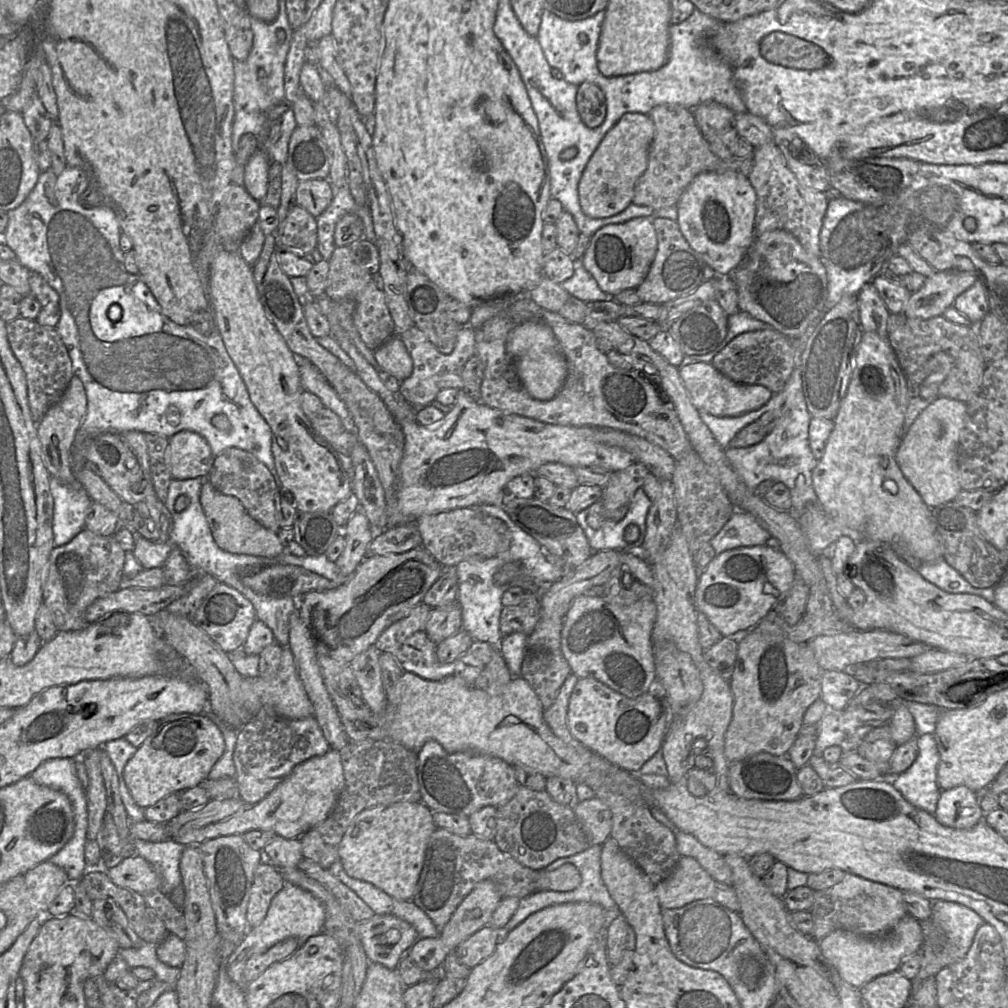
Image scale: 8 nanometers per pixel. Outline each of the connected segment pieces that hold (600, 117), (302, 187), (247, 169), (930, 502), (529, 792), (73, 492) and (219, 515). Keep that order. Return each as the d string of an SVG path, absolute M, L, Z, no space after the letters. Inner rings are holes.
M591 82L578 85L576 104L578 113L588 128L602 124L606 116L606 98L597 85Z
M327 178L299 181L296 188L296 205L317 218L330 204L335 188Z
M262 148L257 149L244 167L244 188L256 201L267 193L270 160Z
M939 396L916 417L897 449L896 462L900 470L930 509L953 501L962 490L958 446L965 421L965 402Z
M519 785L515 795L496 808L496 833L493 841L501 851L530 869L544 870L556 859L577 854L590 846L573 809L554 801L546 790L536 791Z
M55 477L49 480L53 497L53 543L55 547L70 542L85 528L87 510L92 501L76 478L75 485L66 485Z
M206 478L200 490L200 504L207 519L215 543L223 551L232 554L246 554L275 558L284 552L278 535L255 521L241 502L233 496L217 491Z

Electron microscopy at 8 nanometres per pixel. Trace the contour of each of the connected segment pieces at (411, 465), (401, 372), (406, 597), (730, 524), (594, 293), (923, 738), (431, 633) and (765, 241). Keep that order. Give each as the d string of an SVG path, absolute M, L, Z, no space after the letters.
M460 389L458 390L457 393L457 397L456 397L456 401L455 403L452 405L451 409L449 412L447 412L444 416L444 418L435 426L433 427L424 427L416 422L407 422L406 424L399 424L399 426L401 427L404 437L405 437L405 445L404 445L404 452L403 452L403 456L402 456L402 460L400 463L400 477L399 477L399 486L398 486L398 492L397 492L397 504L395 505L394 509L388 509L388 523L387 523L387 528L391 528L391 527L395 527L395 526L399 526L401 524L406 524L408 522L414 522L414 520L420 516L423 515L429 515L429 514L436 514L439 512L444 512L444 511L450 511L450 510L455 510L455 509L460 509L460 508L467 508L467 507L478 507L480 505L501 505L501 497L502 497L502 490L503 487L514 477L517 477L519 475L522 474L534 474L534 472L543 464L549 463L549 462L557 462L569 467L601 467L603 469L609 470L611 472L616 472L616 471L620 471L623 469L626 469L627 467L629 467L630 465L632 465L633 463L635 463L635 460L633 458L633 456L625 451L624 449L620 448L620 447L616 447L616 446L608 446L605 445L603 443L601 443L600 441L598 441L598 430L599 428L610 428L610 427L593 427L593 426L563 426L563 425L554 425L554 424L547 424L547 423L543 423L528 417L524 417L524 416L520 416L517 414L511 414L511 413L506 413L503 412L499 409L495 409L495 408L491 408L485 404L483 404L481 401L475 401L474 398L472 398L472 396L470 394L468 394L464 389Z
M399 335L388 339L374 354L380 369L399 381L402 382L412 374L413 361Z
M423 546L399 554L365 557L344 584L329 590L310 591L302 595L298 599L299 615L316 642L325 645L332 658L351 663L358 654L374 645L387 627L420 604L442 572L443 566Z
M735 510L723 528L710 540L716 554L739 547L766 544L770 533L750 513Z
M577 262L574 274L560 285L569 295L585 303L606 301L611 298L599 288L597 281L580 262Z
M934 734L916 736L918 755L903 773L890 780L892 786L914 807L934 815L941 790L937 783L939 752Z
M454 601L432 609L426 623L428 638L436 645L462 629L462 611Z
M776 229L756 237L732 277L739 310L769 324L790 340L801 337L812 326L816 327L826 311L828 278L821 257L809 253L795 236L785 230Z

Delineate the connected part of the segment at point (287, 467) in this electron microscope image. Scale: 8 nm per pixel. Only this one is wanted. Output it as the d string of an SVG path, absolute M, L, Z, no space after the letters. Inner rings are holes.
M218 249L214 254L209 268L209 301L215 328L245 383L251 402L271 429L271 452L282 486L294 495L298 512L330 512L337 503L352 493L350 477L341 463L341 455L314 431L302 410L303 388L298 370L299 359L289 350L265 314L253 278L252 266L245 262L238 251Z

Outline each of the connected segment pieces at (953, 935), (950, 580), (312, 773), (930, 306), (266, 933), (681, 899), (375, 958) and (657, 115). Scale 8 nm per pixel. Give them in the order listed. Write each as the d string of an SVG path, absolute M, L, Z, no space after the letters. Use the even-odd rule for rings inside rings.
M933 901L931 910L932 921L942 930L945 936L945 947L939 954L934 954L930 949L922 951L921 948L922 963L917 976L911 980L912 995L927 978L936 976L945 967L960 961L971 947L977 929L985 922L975 911L955 902Z
M944 559L923 563L916 571L928 582L951 594L973 594L993 603L995 587L975 588Z
M330 749L322 756L312 757L296 765L292 772L263 800L228 819L199 829L190 829L174 836L168 836L166 823L144 820L131 822L130 833L133 837L145 841L173 840L185 846L198 846L210 839L228 835L243 835L251 830L268 831L286 839L296 839L329 817L336 806L344 784L340 754L338 751Z
M935 271L926 278L924 285L912 293L903 313L911 318L929 319L952 305L955 298L978 280L971 272Z
M286 882L282 890L272 899L264 920L257 926L249 928L244 939L225 961L224 967L230 978L245 990L246 982L243 971L247 960L254 954L262 953L276 943L289 938L298 938L302 943L308 938L324 932L325 908L310 892Z
M680 856L672 873L655 885L662 910L681 908L691 902L712 898L713 878L692 857Z
M375 914L371 919L358 923L357 932L369 962L381 964L388 969L396 969L403 955L419 939L411 924L391 914Z
M662 104L654 107L648 114L654 123L655 135L648 153L647 168L635 185L633 204L650 206L654 211L677 206L685 189L700 173L737 171L748 176L751 172L754 155L723 160L713 153L708 141L699 130L691 110L693 109L680 105Z

